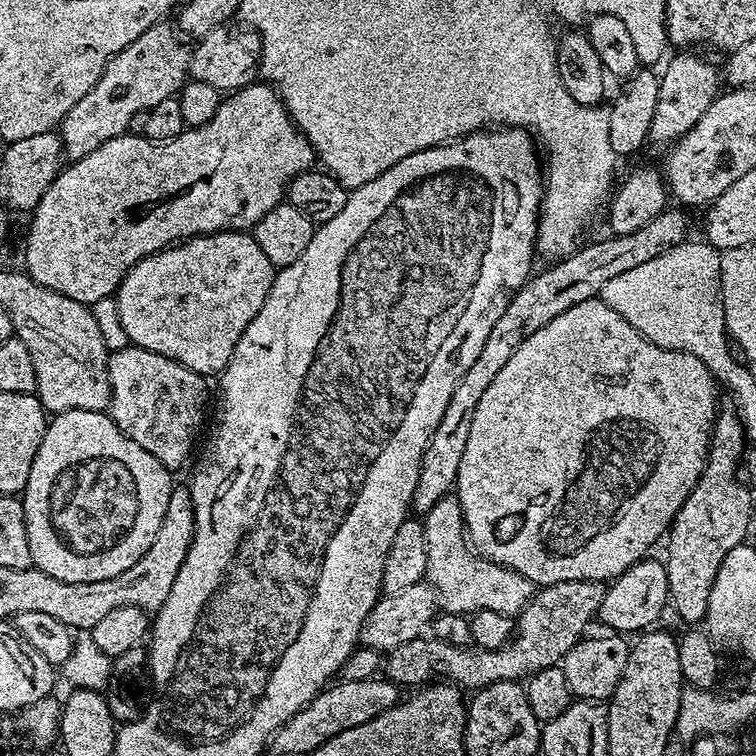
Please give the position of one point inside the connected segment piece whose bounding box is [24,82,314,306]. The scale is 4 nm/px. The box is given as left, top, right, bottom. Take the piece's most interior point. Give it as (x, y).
(132, 197)

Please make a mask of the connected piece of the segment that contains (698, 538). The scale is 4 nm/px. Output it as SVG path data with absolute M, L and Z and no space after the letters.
M727 407L717 411L712 436L708 439L708 460L694 490L690 490L686 502L682 502L666 533L668 560L664 569L670 608L690 622L686 624L698 624L707 617L710 586L714 586L714 578L718 578L718 566L722 566L722 558L726 558L734 546L749 539L748 527L752 524L752 496L740 481L742 461L746 456L745 429L735 407Z

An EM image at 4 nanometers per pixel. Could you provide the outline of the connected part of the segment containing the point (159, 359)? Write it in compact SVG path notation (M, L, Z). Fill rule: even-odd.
M135 346L123 348L109 355L108 377L112 391L110 415L118 430L122 430L122 434L138 442L138 446L142 446L146 454L154 454L154 458L158 458L158 462L162 462L166 469L177 470L176 468L182 467L188 459L193 459L198 441L201 439L200 431L204 428L204 407L208 404L209 381L205 377L162 354L154 354L150 350Z

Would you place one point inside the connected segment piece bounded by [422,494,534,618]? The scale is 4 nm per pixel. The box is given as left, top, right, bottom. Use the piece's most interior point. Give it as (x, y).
(464, 583)

